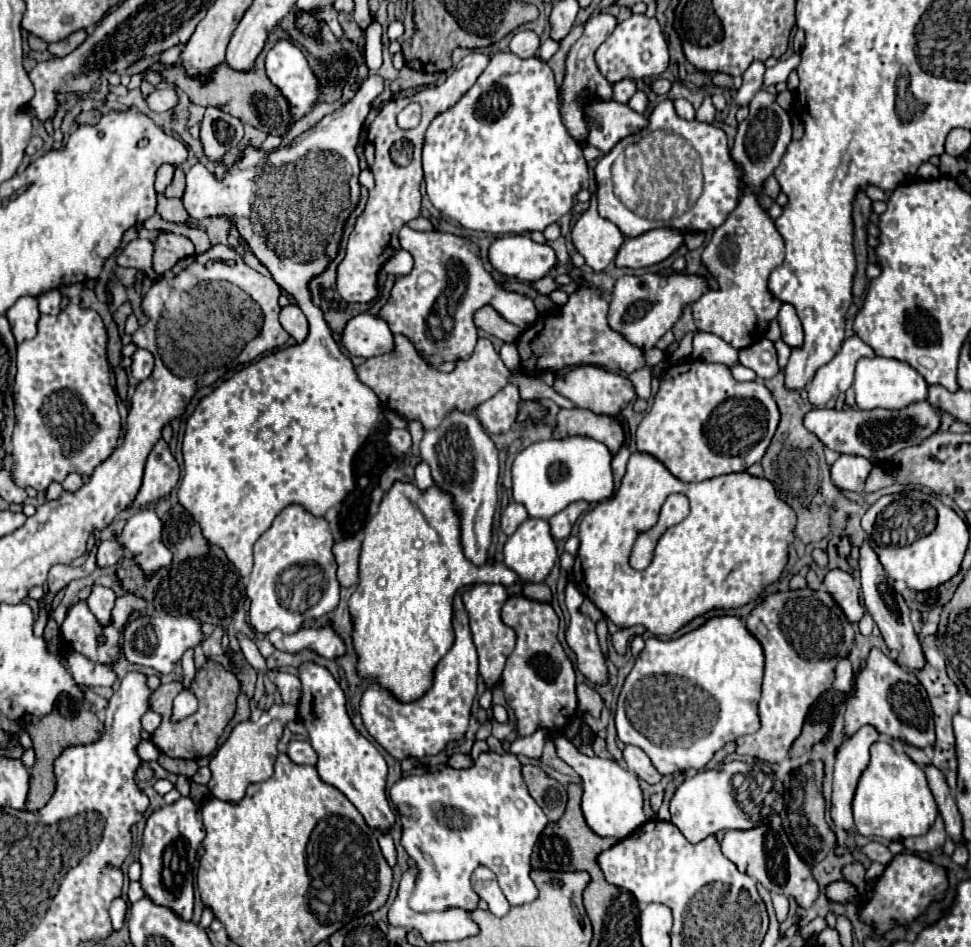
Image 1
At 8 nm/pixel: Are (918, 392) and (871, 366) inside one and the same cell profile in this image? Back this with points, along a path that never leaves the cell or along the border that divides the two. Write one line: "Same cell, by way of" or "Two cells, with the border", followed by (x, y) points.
Same cell, by way of (882, 389)

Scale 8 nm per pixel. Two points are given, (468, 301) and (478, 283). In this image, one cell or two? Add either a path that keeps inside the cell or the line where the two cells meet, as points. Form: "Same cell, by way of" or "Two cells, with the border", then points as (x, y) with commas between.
Same cell, by way of (472, 291)

